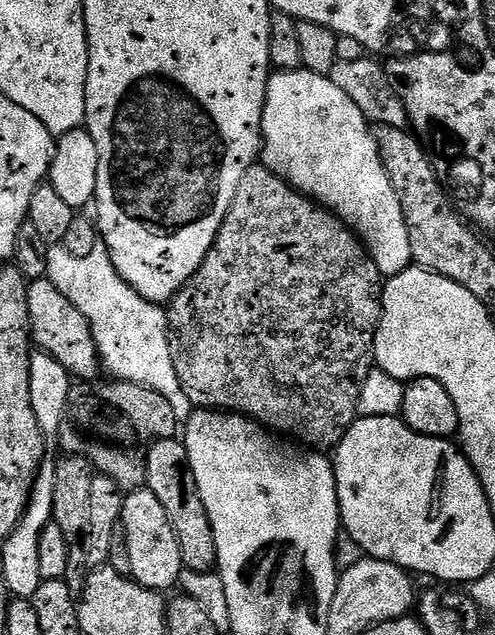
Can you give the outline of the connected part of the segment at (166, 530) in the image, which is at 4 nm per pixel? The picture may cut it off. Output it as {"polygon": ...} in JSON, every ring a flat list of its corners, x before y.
{"polygon":[[147,487,131,490,124,498,120,525,126,531,126,547,123,552,128,556,128,565,132,568,132,580,147,589,168,591,179,579,180,573,185,572,185,567,178,535,166,513,166,507,162,507,158,501,158,495,151,493]]}

